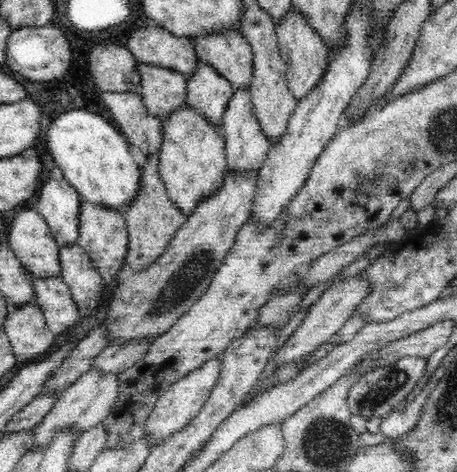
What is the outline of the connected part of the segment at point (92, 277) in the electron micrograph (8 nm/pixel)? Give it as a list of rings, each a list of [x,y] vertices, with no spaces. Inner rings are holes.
[[[77,244],[60,245],[60,275],[69,287],[81,316],[87,317],[103,304],[105,282],[89,255]]]

